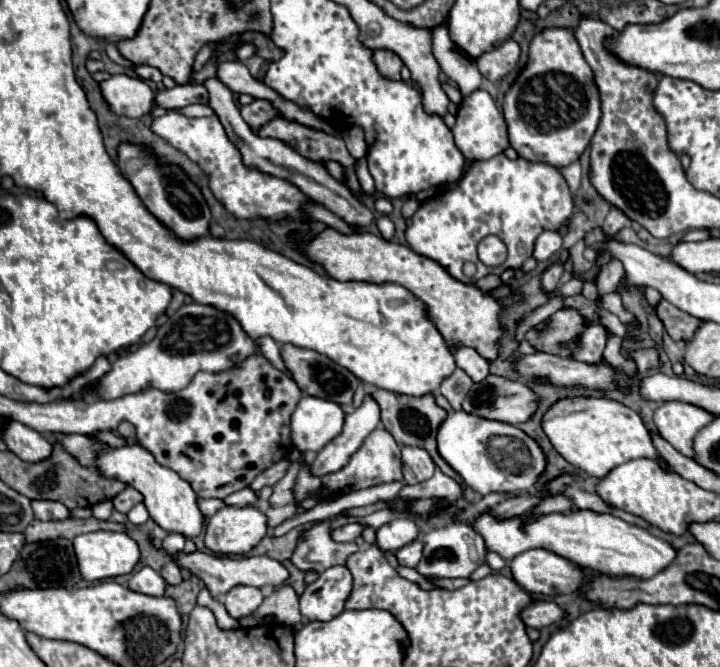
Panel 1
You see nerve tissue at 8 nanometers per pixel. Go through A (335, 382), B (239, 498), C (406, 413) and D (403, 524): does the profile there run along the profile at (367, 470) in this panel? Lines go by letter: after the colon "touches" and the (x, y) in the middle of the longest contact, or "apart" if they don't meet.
A: apart
B: apart
C: touches (391, 435)
D: apart

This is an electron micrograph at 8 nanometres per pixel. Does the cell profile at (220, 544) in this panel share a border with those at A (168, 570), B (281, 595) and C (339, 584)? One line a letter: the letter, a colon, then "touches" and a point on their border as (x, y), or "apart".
A: apart
B: apart
C: apart

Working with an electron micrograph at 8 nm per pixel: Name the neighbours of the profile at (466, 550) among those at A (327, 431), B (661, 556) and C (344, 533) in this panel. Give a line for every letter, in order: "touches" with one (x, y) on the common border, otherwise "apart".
A: apart
B: touches (479, 534)
C: apart

